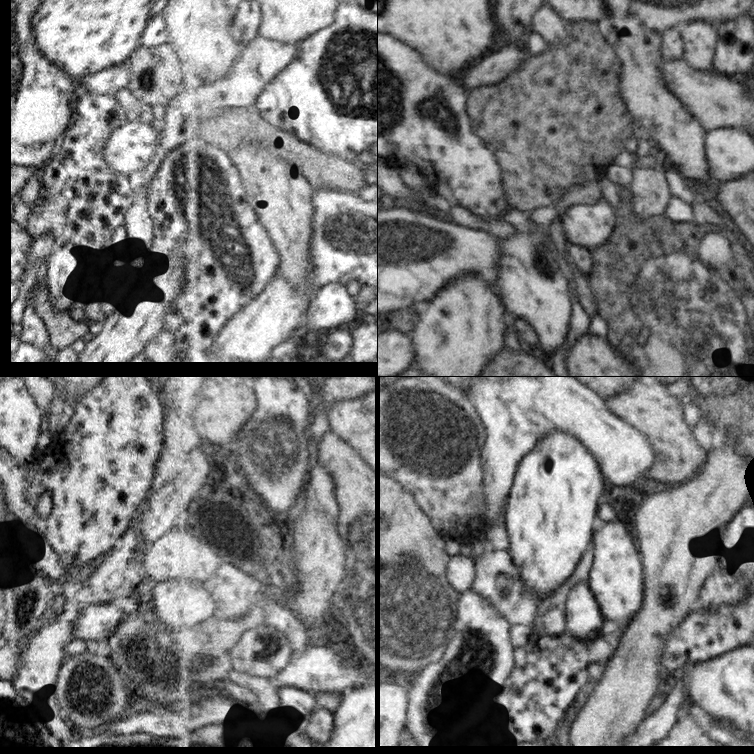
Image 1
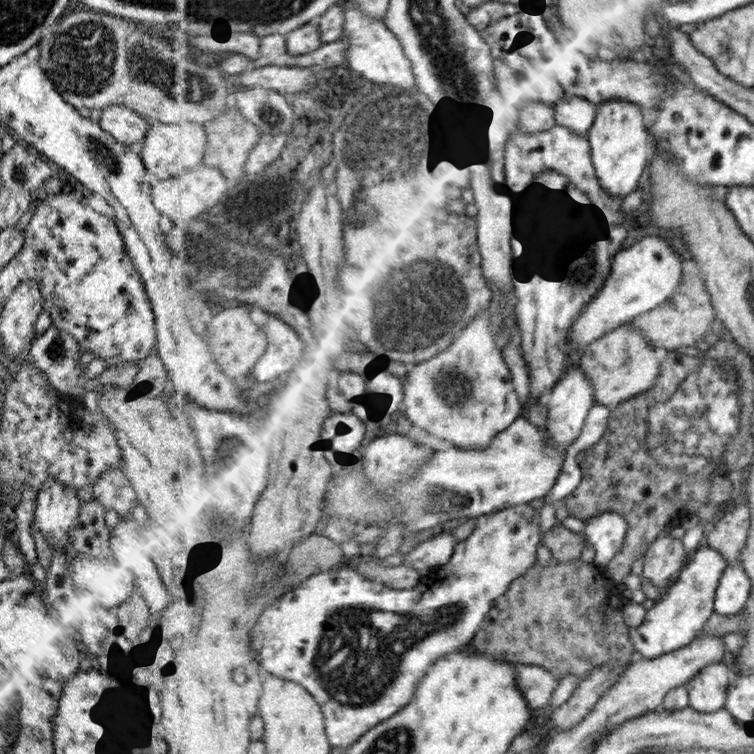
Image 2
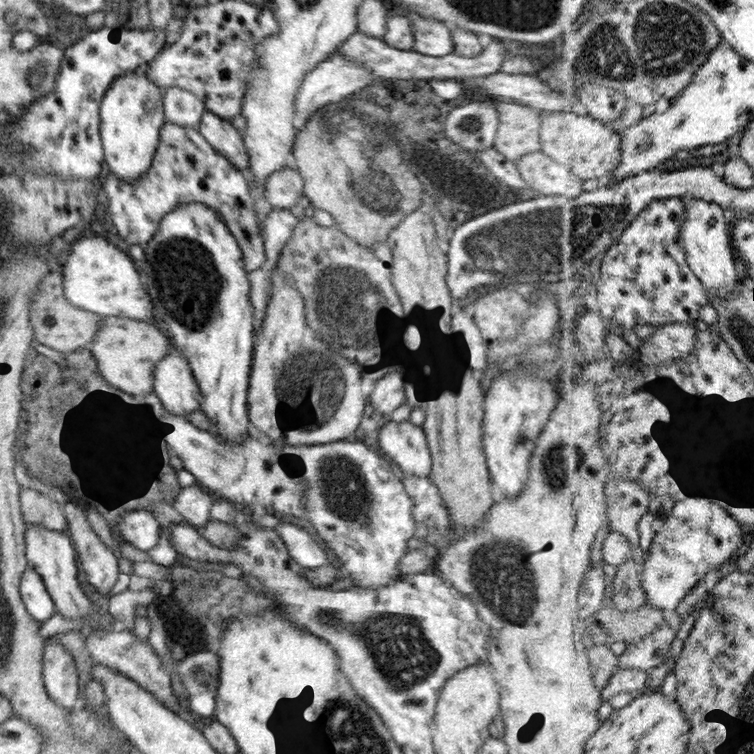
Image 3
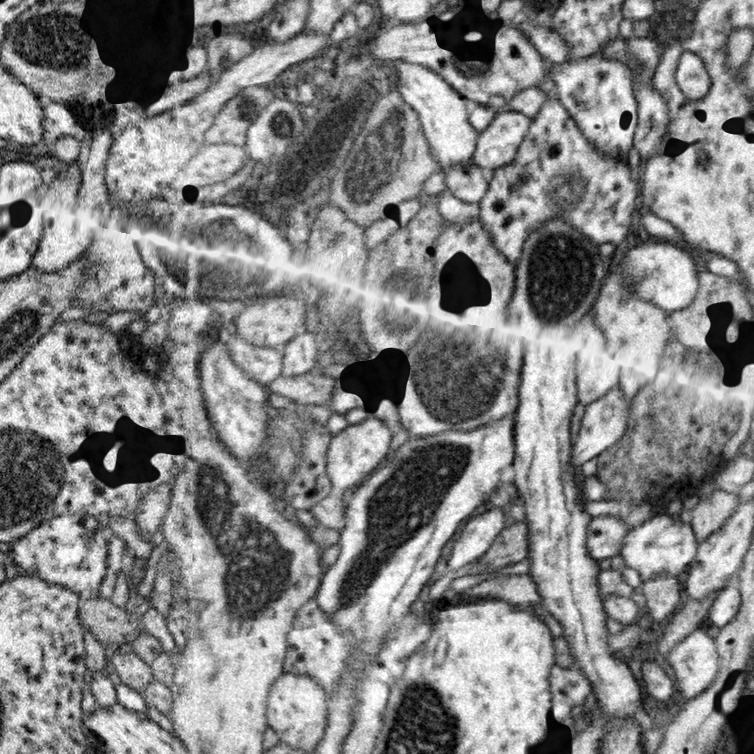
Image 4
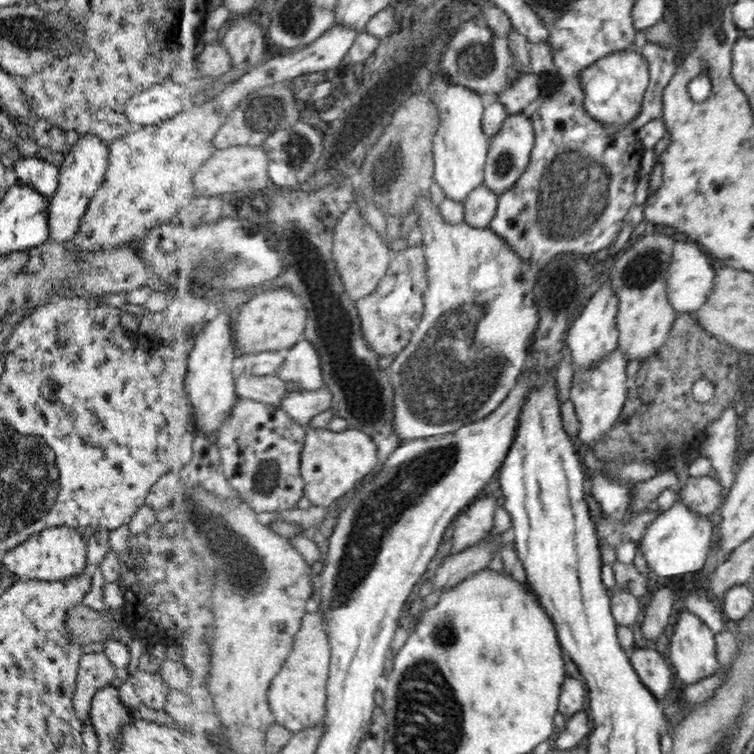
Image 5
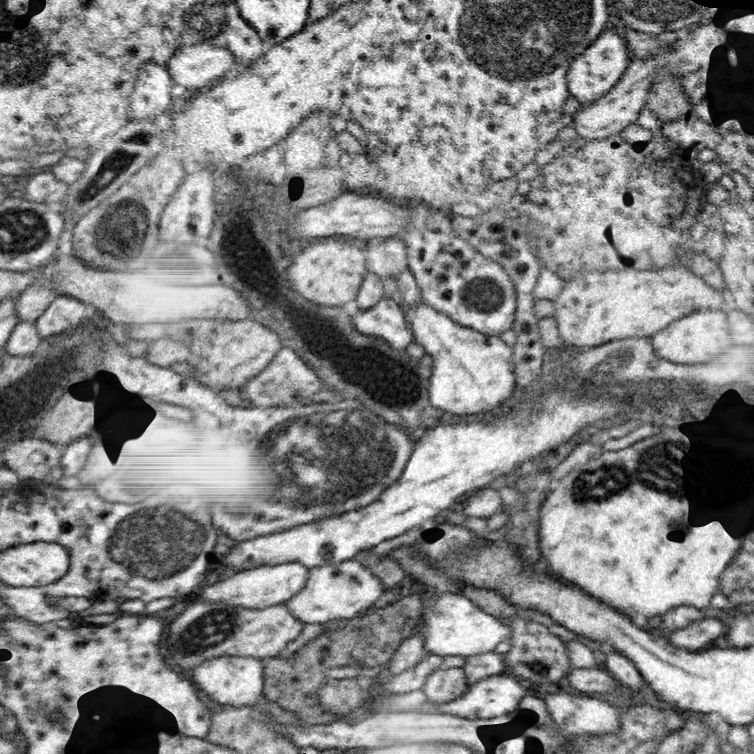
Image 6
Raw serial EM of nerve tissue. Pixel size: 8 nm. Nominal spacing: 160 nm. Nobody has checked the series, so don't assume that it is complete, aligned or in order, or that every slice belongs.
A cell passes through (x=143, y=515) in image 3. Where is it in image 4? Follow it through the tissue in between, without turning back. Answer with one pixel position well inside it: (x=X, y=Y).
(x=663, y=546)

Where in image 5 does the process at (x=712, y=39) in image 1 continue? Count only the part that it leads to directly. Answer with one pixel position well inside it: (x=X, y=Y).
(x=694, y=650)

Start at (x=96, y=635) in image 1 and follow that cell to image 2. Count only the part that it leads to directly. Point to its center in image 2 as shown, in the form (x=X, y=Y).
(x=124, y=125)

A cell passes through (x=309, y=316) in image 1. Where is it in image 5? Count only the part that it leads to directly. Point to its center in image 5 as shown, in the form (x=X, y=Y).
(x=334, y=463)

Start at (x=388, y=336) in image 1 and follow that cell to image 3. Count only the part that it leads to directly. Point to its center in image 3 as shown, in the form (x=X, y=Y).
(x=386, y=395)

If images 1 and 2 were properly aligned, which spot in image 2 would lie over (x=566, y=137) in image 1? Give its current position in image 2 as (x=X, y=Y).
(x=573, y=608)

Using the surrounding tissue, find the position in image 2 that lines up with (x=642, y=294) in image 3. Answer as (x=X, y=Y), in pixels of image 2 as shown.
(x=105, y=305)

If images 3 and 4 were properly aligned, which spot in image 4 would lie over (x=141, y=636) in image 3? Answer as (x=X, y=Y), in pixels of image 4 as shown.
(x=622, y=643)

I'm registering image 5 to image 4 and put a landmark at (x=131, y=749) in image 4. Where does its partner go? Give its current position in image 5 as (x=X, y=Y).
(x=137, y=749)

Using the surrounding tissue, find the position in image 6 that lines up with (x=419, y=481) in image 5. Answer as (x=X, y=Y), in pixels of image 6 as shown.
(x=470, y=445)

